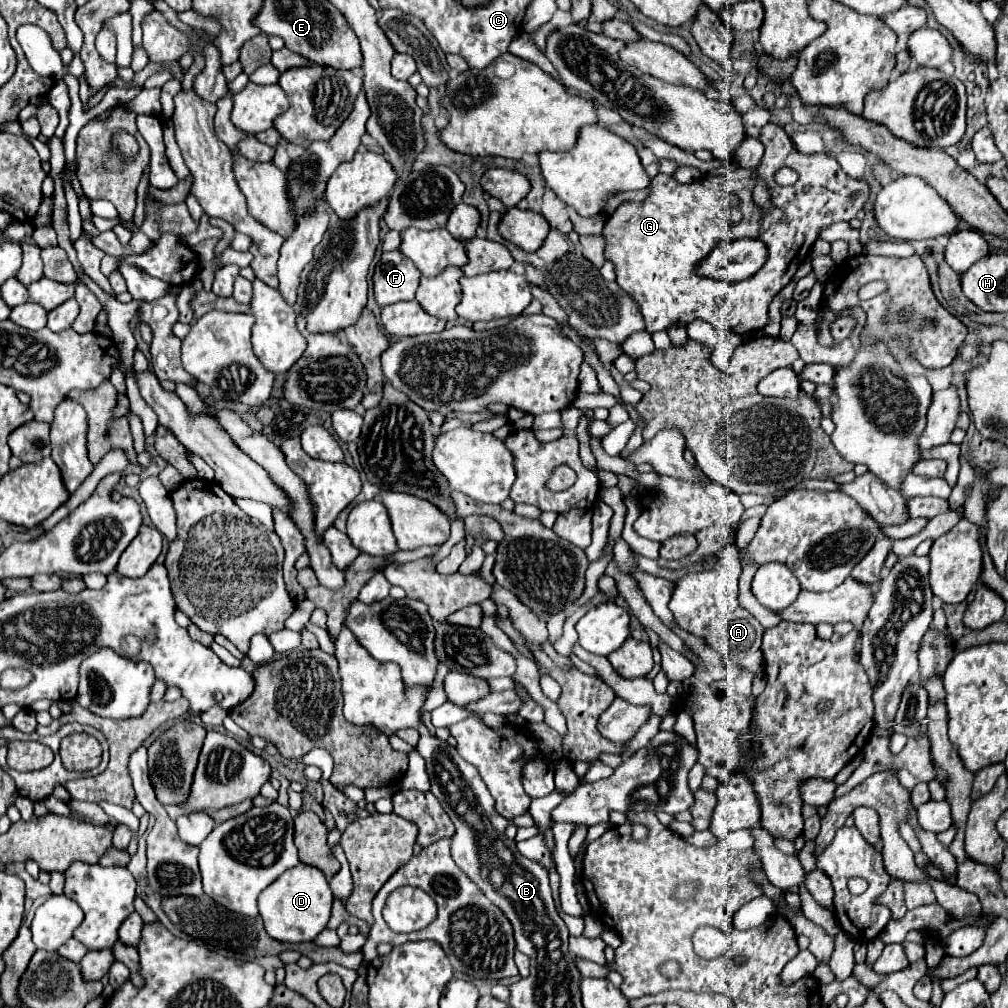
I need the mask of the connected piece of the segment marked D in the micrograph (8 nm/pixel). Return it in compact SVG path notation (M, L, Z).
M305 863L285 871L277 881L273 881L261 895L259 895L259 913L265 923L265 931L285 943L303 943L313 941L325 927L331 917L333 893L325 879L325 875Z

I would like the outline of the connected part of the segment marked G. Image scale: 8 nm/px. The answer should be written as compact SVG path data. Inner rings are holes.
M767 123L765 127L747 127L747 135L759 139L765 145L765 155L757 169L745 169L739 165L735 169L729 169L723 175L707 175L693 183L679 183L671 175L659 173L649 185L651 193L641 203L635 203L635 201L621 203L603 227L603 235L607 241L605 257L615 263L617 283L639 303L649 333L667 329L677 319L683 323L689 323L693 319L705 319L715 329L721 329L721 331L731 329L737 333L749 333L755 329L763 329L769 323L769 305L771 305L773 297L793 279L801 261L807 259L815 239L818 239L819 231L839 221L850 221L865 207L865 203L869 199L871 189L865 179L855 179L855 177L849 177L847 173L843 173L843 169L839 167L835 157L831 157L825 151L811 153L811 155L797 151L791 137L785 133L785 129L781 125ZM779 167L795 169L799 173L799 181L791 187L777 185L773 175ZM757 183L765 183L765 187L769 191L771 207L761 207L753 201L753 189ZM805 185L811 185L811 191L805 191L803 189ZM855 191L859 191L861 195L857 195L857 199L849 199L851 193L855 193ZM727 193L735 193L741 199L743 219L733 227L727 227L723 213L719 211L719 199L725 197ZM727 237L729 239L739 239L739 237L761 239L763 243L767 243L767 249L769 249L767 263L751 279L737 281L737 283L715 281L715 279L697 275L699 263L713 251L713 247L719 241L723 241Z

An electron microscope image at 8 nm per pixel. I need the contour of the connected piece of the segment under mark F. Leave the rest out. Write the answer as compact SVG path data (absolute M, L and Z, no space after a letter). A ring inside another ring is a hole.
M397 249L385 251L373 275L373 291L375 291L377 303L385 307L397 301L415 299L419 279L421 279L421 273L417 271L417 267L409 257L401 255L401 251Z

